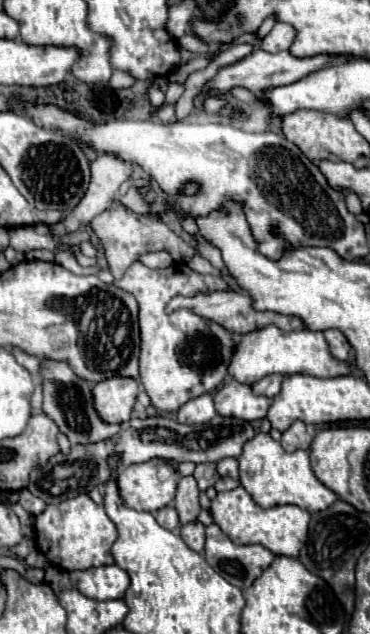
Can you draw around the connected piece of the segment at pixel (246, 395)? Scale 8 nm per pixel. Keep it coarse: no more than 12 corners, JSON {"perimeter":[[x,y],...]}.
{"perimeter":[[228,377],[214,393],[222,417],[258,421],[270,399]]}

